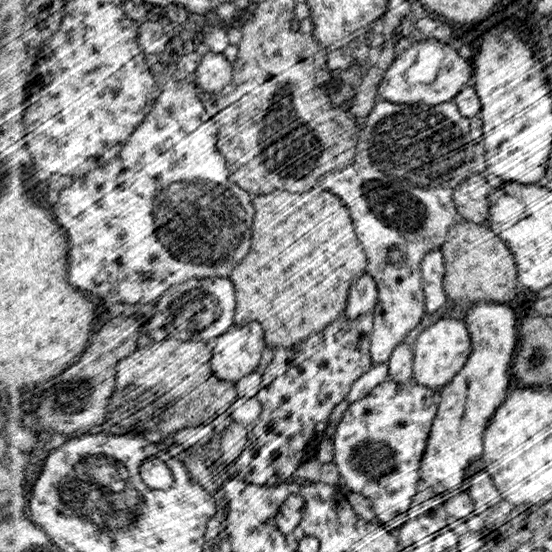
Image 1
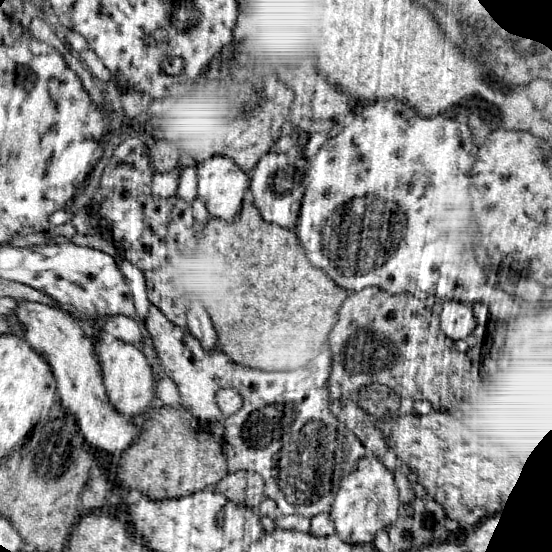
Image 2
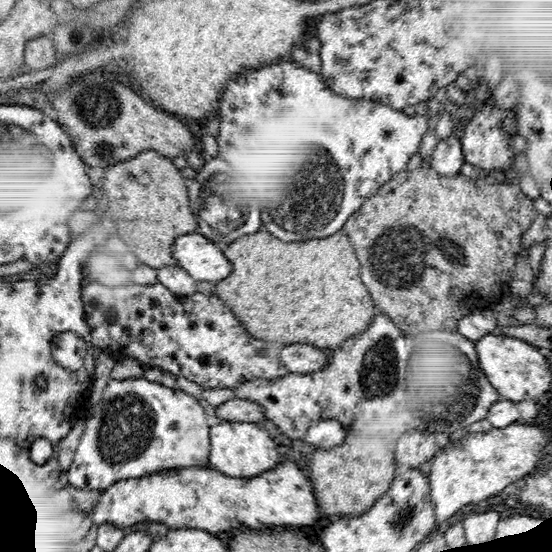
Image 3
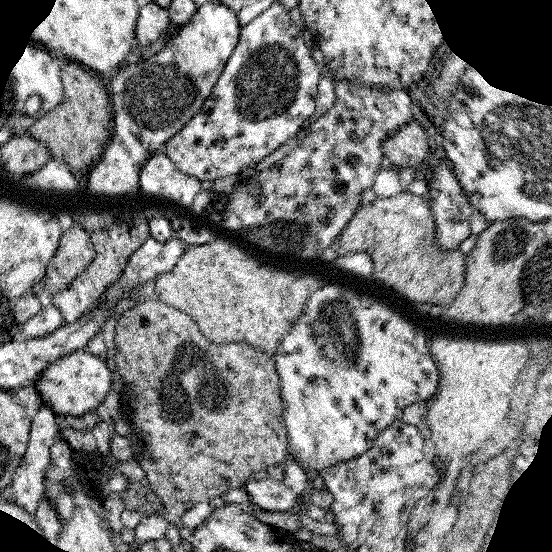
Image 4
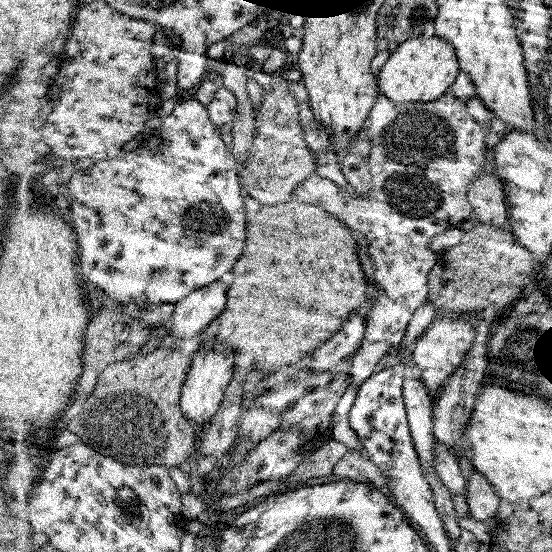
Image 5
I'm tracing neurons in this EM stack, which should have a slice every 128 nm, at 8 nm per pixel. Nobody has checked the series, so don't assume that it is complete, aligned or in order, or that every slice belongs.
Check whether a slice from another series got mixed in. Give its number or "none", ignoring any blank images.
none

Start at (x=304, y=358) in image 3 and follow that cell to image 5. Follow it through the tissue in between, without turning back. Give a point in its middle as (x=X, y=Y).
(x=349, y=339)

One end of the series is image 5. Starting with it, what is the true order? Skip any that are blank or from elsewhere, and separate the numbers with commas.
5, 2, 1, 3, 4

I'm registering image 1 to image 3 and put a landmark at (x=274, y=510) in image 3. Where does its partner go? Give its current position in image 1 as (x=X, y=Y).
(x=496, y=331)

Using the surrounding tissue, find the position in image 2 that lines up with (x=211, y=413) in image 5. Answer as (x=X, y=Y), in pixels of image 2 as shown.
(x=190, y=168)

